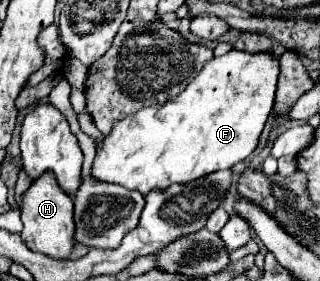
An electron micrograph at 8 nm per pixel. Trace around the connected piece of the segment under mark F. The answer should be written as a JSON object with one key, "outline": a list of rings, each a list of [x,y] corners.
{"outline":[[[230,50],[224,56],[214,56],[204,64],[202,72],[184,88],[184,92],[174,96],[174,100],[168,100],[158,110],[142,108],[136,114],[120,120],[100,144],[92,164],[92,176],[102,182],[120,184],[128,190],[148,194],[154,188],[164,190],[170,184],[192,182],[210,172],[232,168],[236,162],[242,162],[254,152],[274,104],[278,76],[280,58],[274,52],[250,54],[242,50]]]}

